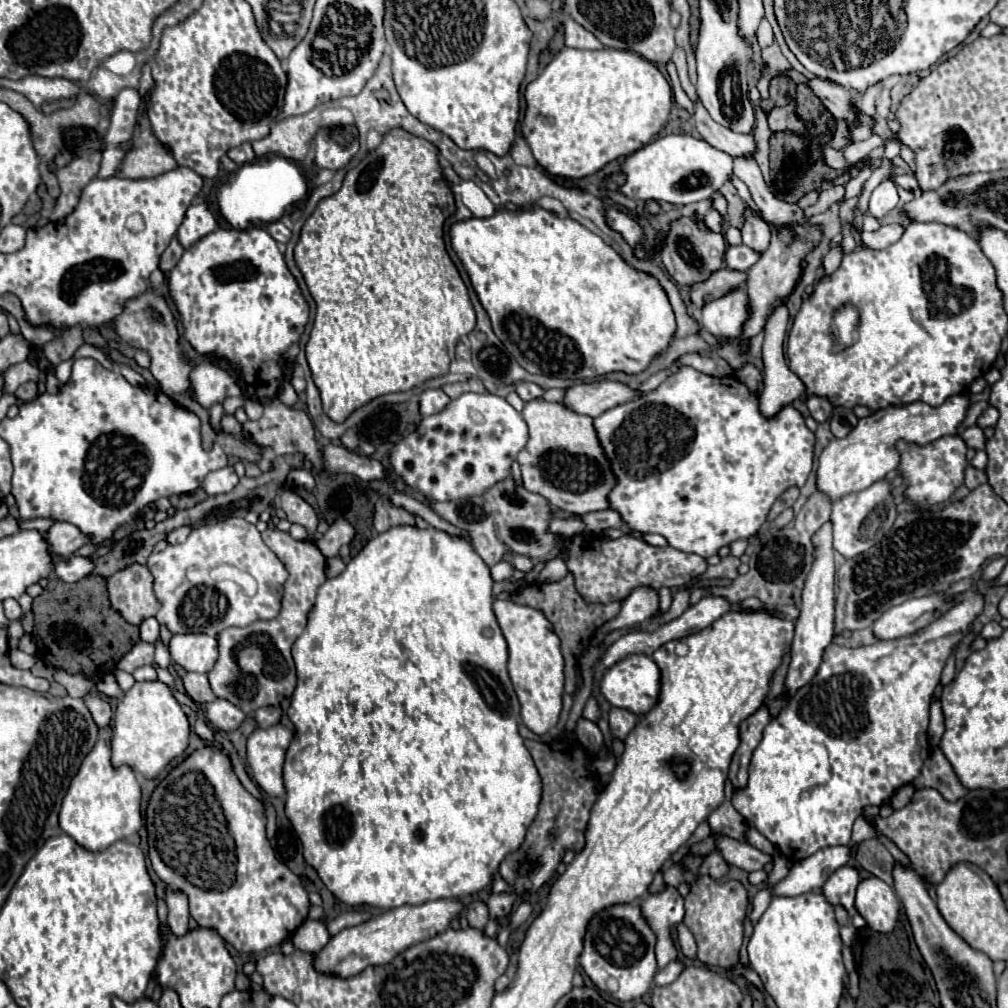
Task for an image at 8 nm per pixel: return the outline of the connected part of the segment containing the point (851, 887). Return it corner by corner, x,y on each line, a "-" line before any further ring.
846,864
828,878
828,882
824,884
824,896
834,906
842,904
846,910
850,910
854,906
854,894
858,882
860,882
860,872
854,866

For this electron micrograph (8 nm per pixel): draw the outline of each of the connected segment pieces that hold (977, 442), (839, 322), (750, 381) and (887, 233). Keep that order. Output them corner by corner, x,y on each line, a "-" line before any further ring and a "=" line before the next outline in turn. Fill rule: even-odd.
978,426
966,428
964,434
962,434
962,440
964,440
966,446
972,448
972,450
984,450
984,446
986,446
986,436
984,436
982,428
978,428
=
844,306
834,316
834,328
838,330
836,350
842,350
854,342
854,330
858,326
858,314
852,306
=
744,364
738,372
738,378
756,394
762,388
762,374
754,364
=
886,224
876,232
862,232
862,242
864,242
866,248
882,250
882,248
898,242
902,234
904,234
904,226
902,224

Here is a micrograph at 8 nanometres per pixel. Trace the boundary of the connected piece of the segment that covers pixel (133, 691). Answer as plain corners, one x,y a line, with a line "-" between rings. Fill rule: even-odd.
136,682
120,700
114,714
114,734
110,740
112,766
130,766
136,774
154,780
166,766
188,748
190,724
170,688
162,682

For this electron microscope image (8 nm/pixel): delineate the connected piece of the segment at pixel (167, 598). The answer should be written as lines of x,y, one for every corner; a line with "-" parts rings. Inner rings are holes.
228,516
216,524
194,528
186,542
166,546
166,550
150,554
146,564
154,576
156,598
162,602
156,618
160,624
166,624
172,634
202,632
218,636
230,626
248,626
256,620
272,620
280,612
282,590
288,578
284,564
262,542
258,528
239,516
-
222,564
248,574
256,582
254,594
246,594
244,588
232,580
216,580
212,570

